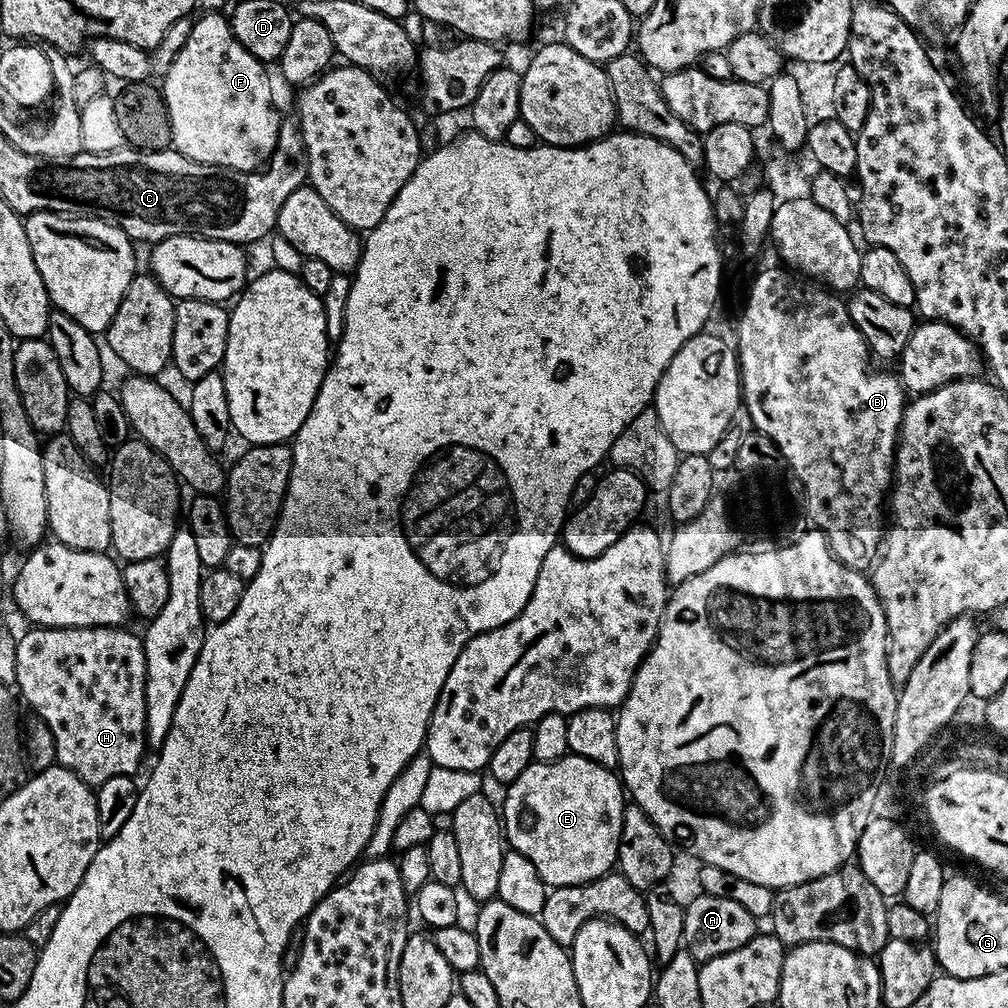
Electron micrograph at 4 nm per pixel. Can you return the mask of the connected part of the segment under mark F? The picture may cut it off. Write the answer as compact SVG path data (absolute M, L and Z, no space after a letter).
M205 12L195 17L186 44L177 50L168 71L163 73L162 91L170 114L172 148L194 162L235 172L255 172L267 165L280 137L282 116L272 105L272 84L265 65L238 38L234 38L227 15Z

